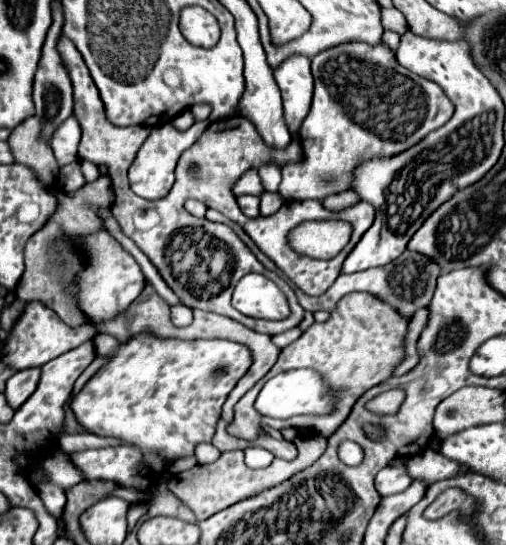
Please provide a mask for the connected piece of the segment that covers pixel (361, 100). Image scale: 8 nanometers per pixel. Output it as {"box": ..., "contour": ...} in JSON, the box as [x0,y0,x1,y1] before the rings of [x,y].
{"box":[279,43,453,201],"contour":[[[341,43],[339,47],[329,47],[315,55],[311,71],[315,79],[313,105],[299,131],[303,159],[281,167],[283,181],[279,193],[287,201],[323,201],[331,193],[349,189],[349,175],[359,157],[401,153],[445,125],[453,115],[453,103],[441,87],[399,65],[395,51],[383,43]]]}

